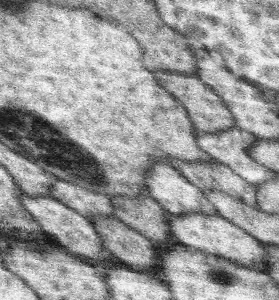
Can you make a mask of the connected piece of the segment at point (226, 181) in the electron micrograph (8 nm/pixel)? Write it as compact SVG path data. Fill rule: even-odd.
M172 158L170 164L201 191L220 190L242 200L246 206L258 208L256 186L245 182L228 165L221 164L215 159L214 162L198 160L198 164L186 164L176 158Z

